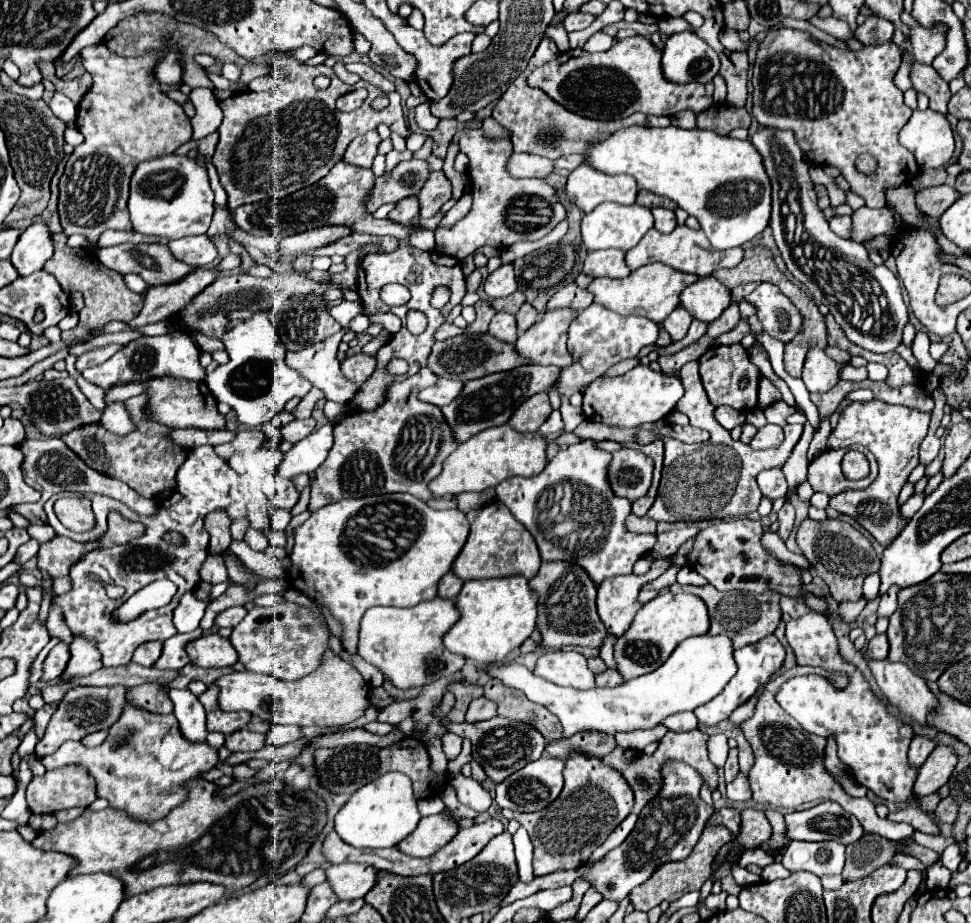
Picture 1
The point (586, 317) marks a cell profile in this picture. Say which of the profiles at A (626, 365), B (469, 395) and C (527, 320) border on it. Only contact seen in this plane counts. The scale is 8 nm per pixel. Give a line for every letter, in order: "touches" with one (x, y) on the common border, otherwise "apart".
A: touches (618, 362)
B: touches (558, 378)
C: apart

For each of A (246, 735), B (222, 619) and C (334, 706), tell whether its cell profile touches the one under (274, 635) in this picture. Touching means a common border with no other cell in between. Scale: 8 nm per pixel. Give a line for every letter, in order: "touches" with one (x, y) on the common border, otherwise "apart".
A: apart
B: touches (241, 620)
C: touches (295, 680)

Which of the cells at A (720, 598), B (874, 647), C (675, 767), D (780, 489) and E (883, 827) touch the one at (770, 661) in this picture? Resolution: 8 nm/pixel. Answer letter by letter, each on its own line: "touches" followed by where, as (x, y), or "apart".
A: touches (755, 642)
B: apart
C: apart
D: apart
E: touches (766, 683)

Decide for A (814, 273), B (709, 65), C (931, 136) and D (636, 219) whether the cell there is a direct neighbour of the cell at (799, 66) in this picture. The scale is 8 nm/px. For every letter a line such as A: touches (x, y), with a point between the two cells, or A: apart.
A: touches (795, 139)
B: apart
C: touches (904, 145)
D: apart

